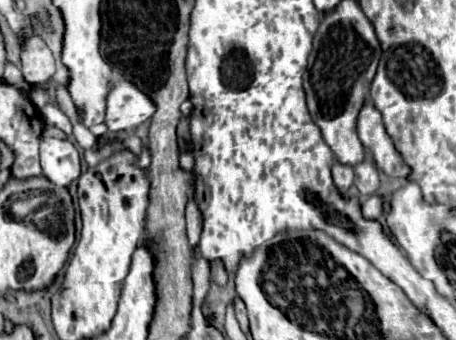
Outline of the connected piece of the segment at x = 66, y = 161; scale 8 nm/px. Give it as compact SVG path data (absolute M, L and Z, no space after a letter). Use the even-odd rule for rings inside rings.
M42 138L40 162L44 176L56 186L68 186L80 176L80 154L70 138Z

